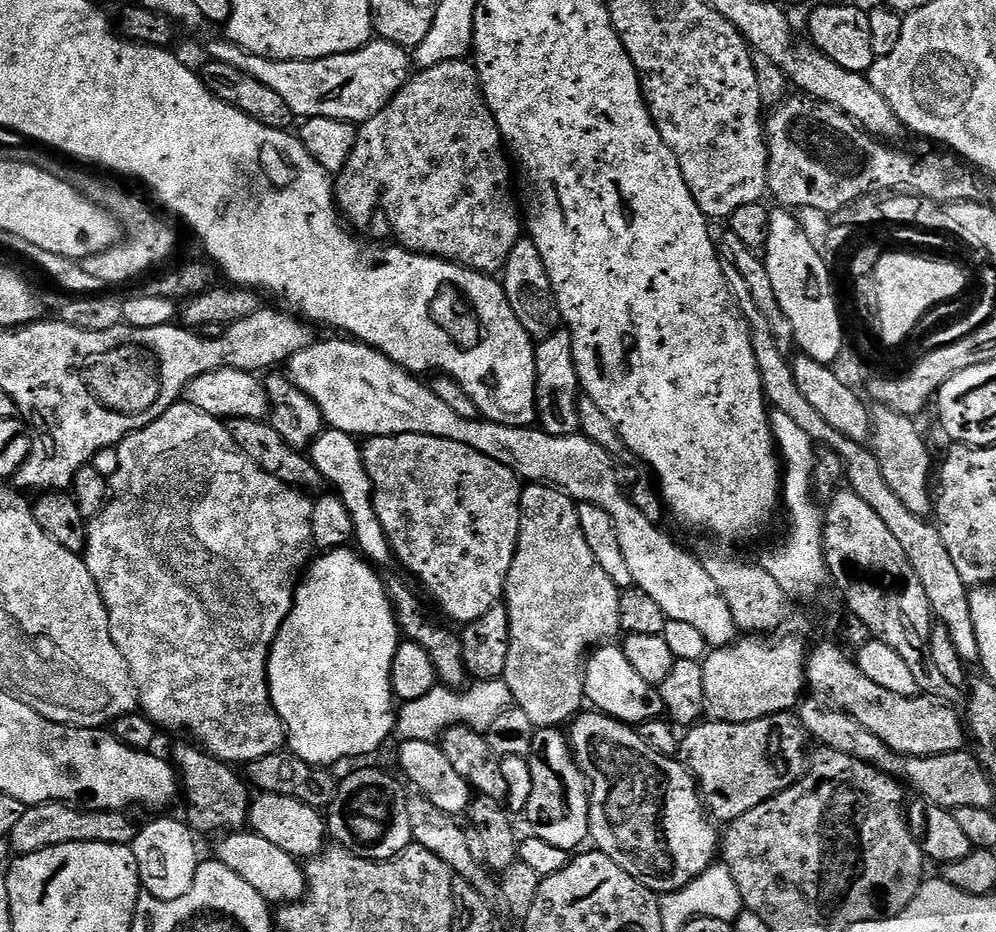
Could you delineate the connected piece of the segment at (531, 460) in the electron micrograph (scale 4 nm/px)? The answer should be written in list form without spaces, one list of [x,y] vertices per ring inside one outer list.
[[[336,338],[340,340],[324,340],[321,342],[313,342],[306,350],[302,350],[298,354],[291,356],[286,362],[286,375],[292,383],[296,384],[298,390],[302,391],[311,398],[316,404],[320,413],[324,416],[324,423],[329,429],[344,431],[346,434],[355,438],[371,438],[374,436],[397,436],[398,434],[426,434],[434,438],[450,438],[450,442],[462,442],[462,446],[470,446],[470,450],[478,450],[478,454],[486,454],[486,458],[494,458],[494,462],[502,462],[502,466],[509,468],[515,476],[520,477],[521,481],[528,484],[546,484],[553,488],[558,488],[562,492],[568,493],[573,500],[580,504],[593,504],[602,510],[606,510],[606,514],[610,514],[610,518],[614,522],[614,530],[618,534],[618,546],[622,546],[622,558],[626,558],[627,564],[630,566],[630,574],[632,575],[633,585],[641,588],[646,594],[650,594],[650,598],[654,598],[654,602],[658,602],[658,606],[662,606],[665,616],[669,620],[677,620],[678,622],[686,622],[690,626],[694,626],[694,630],[698,630],[698,634],[702,634],[705,645],[709,649],[726,648],[729,644],[737,639],[738,629],[734,622],[734,614],[730,614],[730,606],[726,606],[726,598],[722,598],[722,594],[718,590],[718,586],[714,586],[714,578],[710,578],[710,574],[706,574],[703,563],[699,559],[695,560],[690,553],[684,548],[679,548],[670,537],[663,531],[663,527],[651,524],[645,513],[636,509],[632,504],[632,497],[616,481],[617,469],[614,467],[614,461],[610,454],[606,454],[606,450],[602,450],[602,446],[598,446],[594,442],[590,442],[590,438],[586,438],[583,434],[574,436],[551,436],[546,434],[544,429],[539,426],[529,426],[519,428],[518,426],[506,426],[505,424],[495,424],[493,420],[470,420],[468,418],[458,418],[458,414],[454,414],[454,410],[450,410],[450,406],[446,406],[446,402],[442,402],[442,398],[438,398],[438,394],[434,394],[431,387],[427,383],[423,384],[423,379],[417,378],[413,373],[400,368],[392,360],[383,356],[381,352],[377,352],[375,348],[368,347],[367,344],[361,344],[351,338]]]

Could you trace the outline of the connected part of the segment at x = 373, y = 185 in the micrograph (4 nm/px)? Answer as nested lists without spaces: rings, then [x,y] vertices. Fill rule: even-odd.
[[[467,59],[447,60],[438,66],[419,69],[408,83],[402,86],[402,90],[394,94],[394,98],[385,108],[378,110],[374,118],[364,121],[356,128],[354,150],[350,150],[346,166],[334,180],[336,207],[341,217],[353,229],[364,228],[372,220],[372,211],[384,200],[384,212],[392,223],[392,232],[400,239],[397,241],[409,252],[419,252],[421,256],[434,256],[437,260],[451,260],[453,264],[471,268],[473,272],[496,274],[503,269],[504,263],[510,258],[510,250],[514,250],[514,246],[522,239],[522,212],[514,195],[514,172],[513,169],[512,172],[508,169],[507,159],[509,160],[509,157],[506,155],[504,137],[501,136],[498,122],[493,118],[488,103],[484,100],[484,89],[480,87],[480,76],[475,67]]]

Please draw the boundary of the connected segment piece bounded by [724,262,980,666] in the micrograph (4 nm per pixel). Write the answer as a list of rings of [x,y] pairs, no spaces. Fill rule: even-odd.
[[[730,262],[724,264],[724,277],[738,310],[748,324],[750,346],[754,346],[754,362],[758,362],[758,374],[762,378],[765,401],[775,411],[788,415],[805,434],[810,434],[813,444],[834,450],[834,454],[841,459],[844,466],[847,487],[854,494],[858,494],[858,498],[862,498],[862,502],[866,502],[866,506],[870,506],[870,510],[874,510],[874,514],[878,514],[882,522],[886,522],[890,534],[894,534],[896,541],[902,545],[906,558],[910,558],[910,566],[914,566],[914,574],[918,574],[918,582],[922,582],[922,590],[926,590],[932,615],[950,634],[950,642],[954,642],[958,658],[968,666],[978,663],[980,636],[976,633],[976,620],[972,617],[972,600],[968,597],[970,588],[958,575],[958,569],[950,559],[946,542],[942,542],[942,534],[936,529],[935,523],[906,510],[906,505],[894,495],[894,490],[886,486],[886,478],[882,478],[880,463],[871,447],[846,438],[846,434],[838,434],[838,430],[834,430],[834,426],[830,426],[830,422],[826,422],[826,418],[822,418],[822,414],[818,414],[818,410],[814,410],[814,406],[806,402],[802,390],[798,390],[798,382],[794,382],[794,370],[789,357],[782,350],[778,350],[778,342],[774,342],[770,322],[766,322],[766,314],[758,310],[754,294],[750,294],[750,286],[746,286],[742,274],[738,274],[738,270]]]

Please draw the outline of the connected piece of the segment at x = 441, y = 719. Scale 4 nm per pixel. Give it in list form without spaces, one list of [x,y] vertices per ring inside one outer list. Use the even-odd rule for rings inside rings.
[[[502,678],[472,682],[463,690],[438,686],[430,690],[430,694],[424,695],[423,698],[399,705],[394,736],[400,742],[426,742],[428,740],[436,742],[448,728],[457,726],[487,733],[490,722],[494,722],[498,714],[502,714],[510,707],[513,707],[512,695]]]

